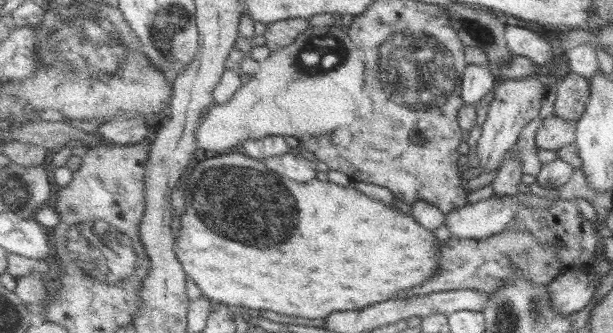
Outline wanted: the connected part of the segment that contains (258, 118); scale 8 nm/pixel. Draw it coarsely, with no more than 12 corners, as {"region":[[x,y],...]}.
{"region":[[330,26],[272,51],[229,105],[200,150],[272,136],[325,136],[355,122],[339,84],[310,76]]}

